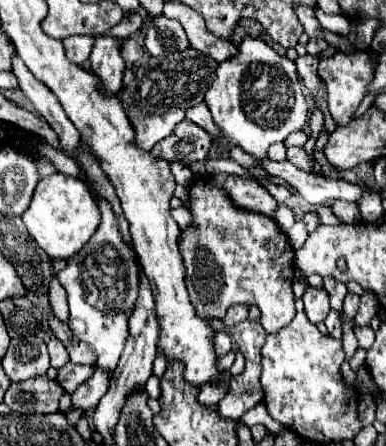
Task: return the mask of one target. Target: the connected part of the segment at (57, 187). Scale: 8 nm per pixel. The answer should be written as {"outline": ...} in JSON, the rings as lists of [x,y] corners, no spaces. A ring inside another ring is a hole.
{"outline":[[[57,172],[53,176],[45,176],[39,180],[31,206],[21,218],[33,240],[39,244],[39,248],[47,252],[47,256],[51,256],[53,260],[55,258],[67,260],[75,256],[95,234],[101,222],[101,212],[83,180]]]}

